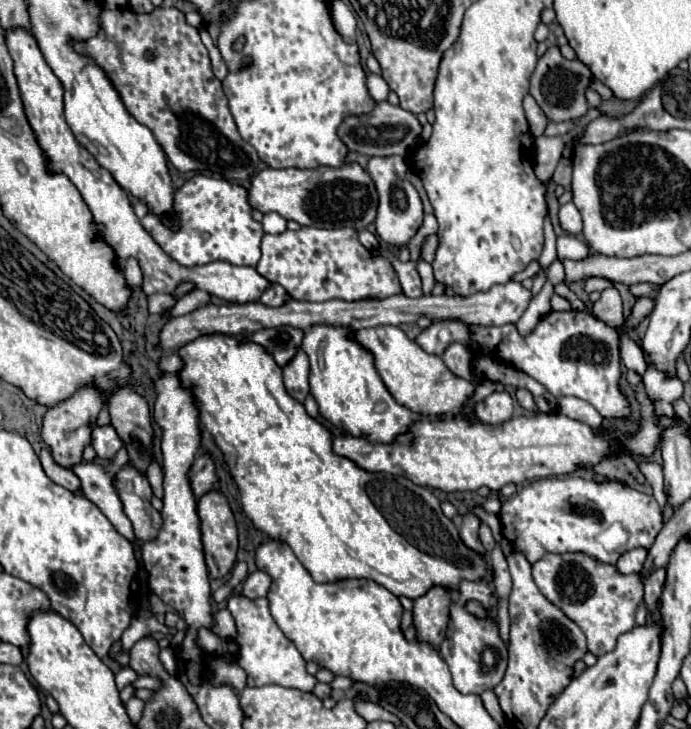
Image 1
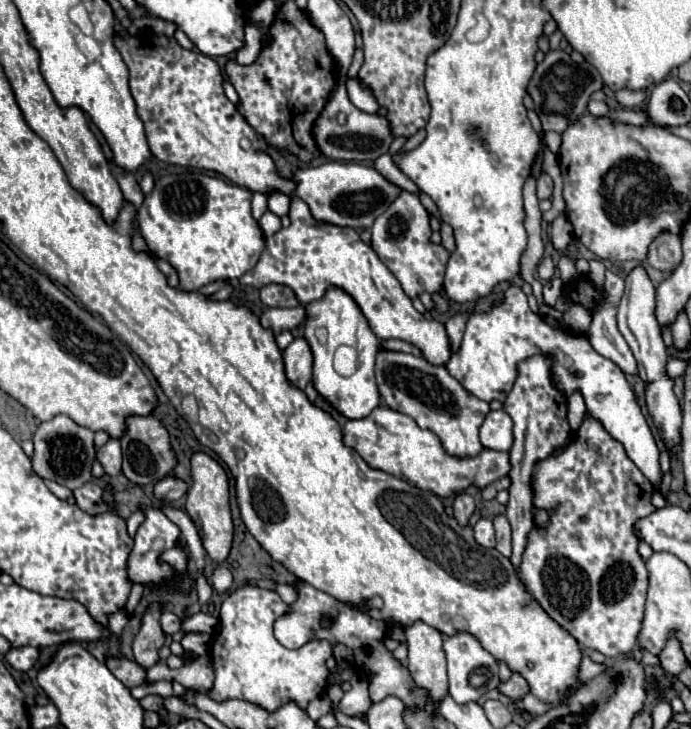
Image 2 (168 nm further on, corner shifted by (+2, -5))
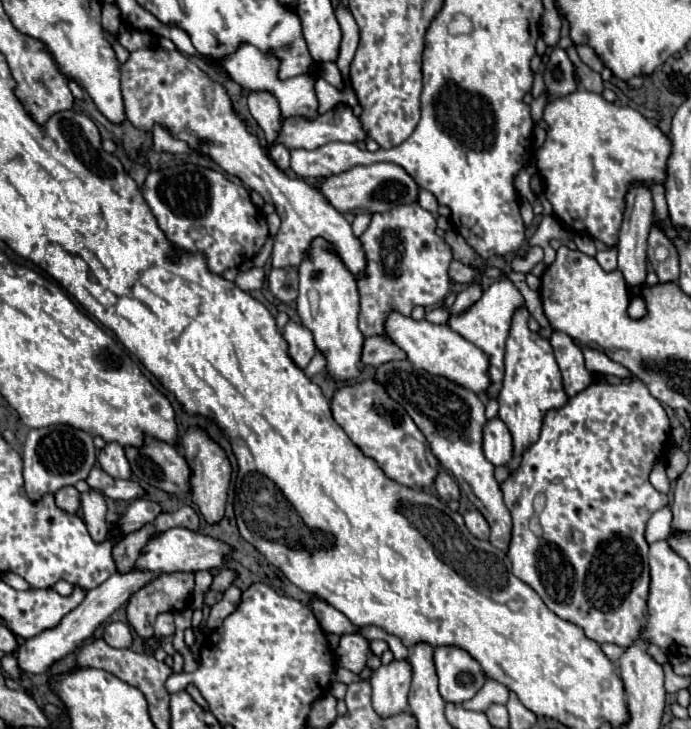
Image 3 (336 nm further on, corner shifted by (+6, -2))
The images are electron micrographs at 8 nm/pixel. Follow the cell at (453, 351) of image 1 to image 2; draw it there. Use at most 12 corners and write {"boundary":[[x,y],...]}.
{"boundary":[[453,315],[447,323],[451,351],[457,353],[465,331],[465,315]]}

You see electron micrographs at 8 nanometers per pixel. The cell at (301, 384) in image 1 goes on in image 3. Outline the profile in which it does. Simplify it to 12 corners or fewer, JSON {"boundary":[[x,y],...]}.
{"boundary":[[287,322],[283,338],[289,356],[299,368],[307,368],[315,354],[309,328]]}

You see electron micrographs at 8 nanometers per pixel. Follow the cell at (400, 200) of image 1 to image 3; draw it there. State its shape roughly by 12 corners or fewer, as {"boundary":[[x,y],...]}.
{"boundary":[[419,204],[359,236],[365,338],[449,292],[449,244]]}

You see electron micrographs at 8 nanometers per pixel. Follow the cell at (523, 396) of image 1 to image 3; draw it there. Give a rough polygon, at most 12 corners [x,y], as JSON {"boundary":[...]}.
{"boundary":[[513,312],[499,418],[513,434],[517,470],[543,416],[569,396],[549,340]]}

